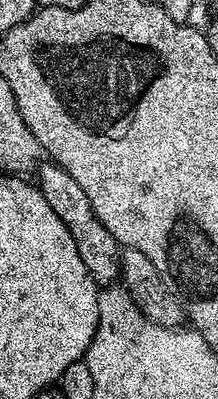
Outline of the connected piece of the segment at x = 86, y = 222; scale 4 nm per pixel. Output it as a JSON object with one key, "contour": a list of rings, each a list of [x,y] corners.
{"contour":[[[46,162],[38,170],[36,186],[42,191],[44,199],[54,208],[55,214],[66,223],[78,248],[79,256],[82,257],[82,262],[86,264],[88,273],[96,284],[102,288],[113,285],[115,283],[113,281],[119,279],[122,250],[117,239],[97,220],[89,197],[81,185],[57,163]]]}

